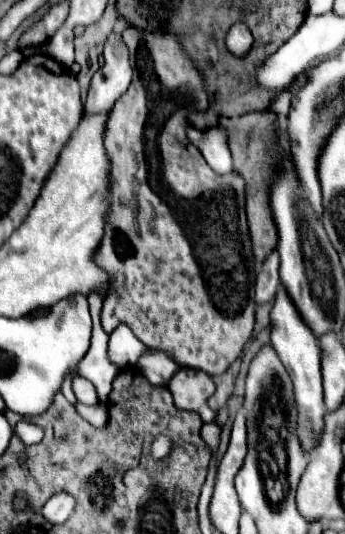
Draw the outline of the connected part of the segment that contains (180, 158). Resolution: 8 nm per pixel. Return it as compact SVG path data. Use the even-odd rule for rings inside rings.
M127 28L122 39L127 45L130 53L130 59L135 57L136 50L141 43L141 57L151 57L151 59L141 59L141 65L137 65L137 61L133 63L133 83L131 87L125 91L125 97L119 97L111 109L111 117L107 123L107 131L105 131L105 149L111 157L111 165L113 165L113 177L111 177L111 213L107 217L107 229L105 229L105 237L101 241L101 247L95 255L95 261L107 269L109 273L113 273L115 277L115 291L113 295L107 297L103 311L101 311L101 325L105 329L105 333L109 335L119 323L127 323L131 327L131 331L135 333L135 337L145 343L151 349L161 349L171 353L176 358L177 363L183 367L179 369L179 373L173 377L173 381L169 383L169 391L173 395L173 403L177 409L181 411L193 411L199 413L199 417L205 423L213 423L215 419L215 411L207 405L207 399L215 393L215 383L209 375L221 375L229 369L229 365L241 355L245 343L251 339L253 333L253 325L255 325L255 259L253 259L253 249L251 249L251 239L249 239L249 225L247 225L247 215L245 215L245 181L239 173L227 173L227 175L219 175L215 173L199 155L199 151L195 147L191 147L191 143L185 143L185 121L189 123L189 113L191 111L207 111L209 109L209 101L207 97L199 97L199 89L201 89L201 77L199 71L195 67L195 63L191 61L191 57L187 57L187 51L183 49L183 45L179 43L179 35L175 33L167 33L167 31L141 31L141 29ZM207 279L211 281L211 287L215 287L215 299L211 297Z

